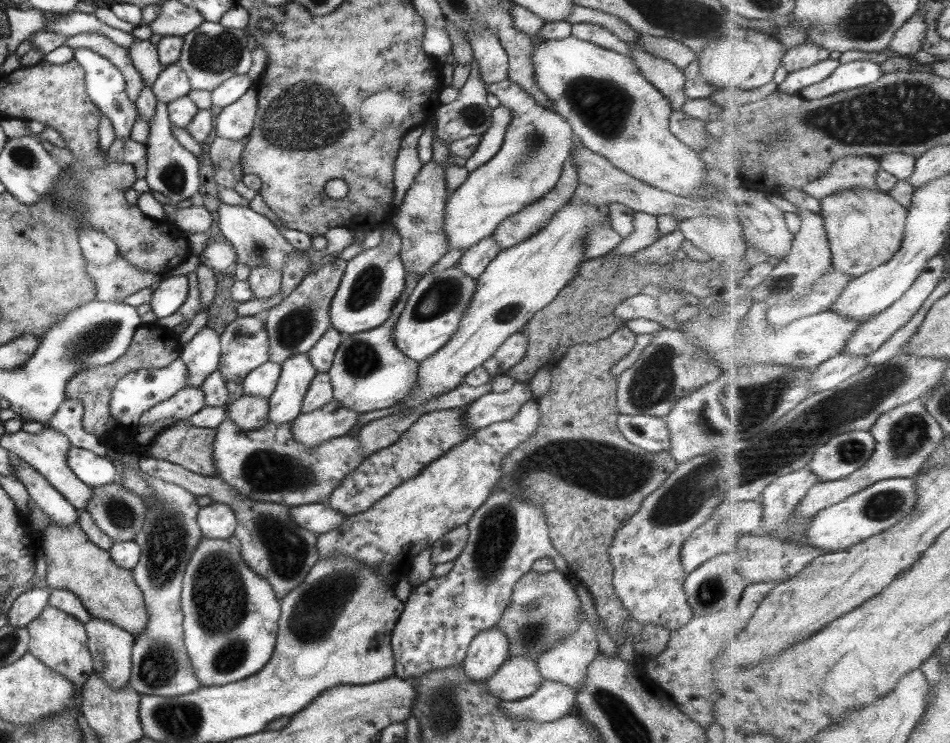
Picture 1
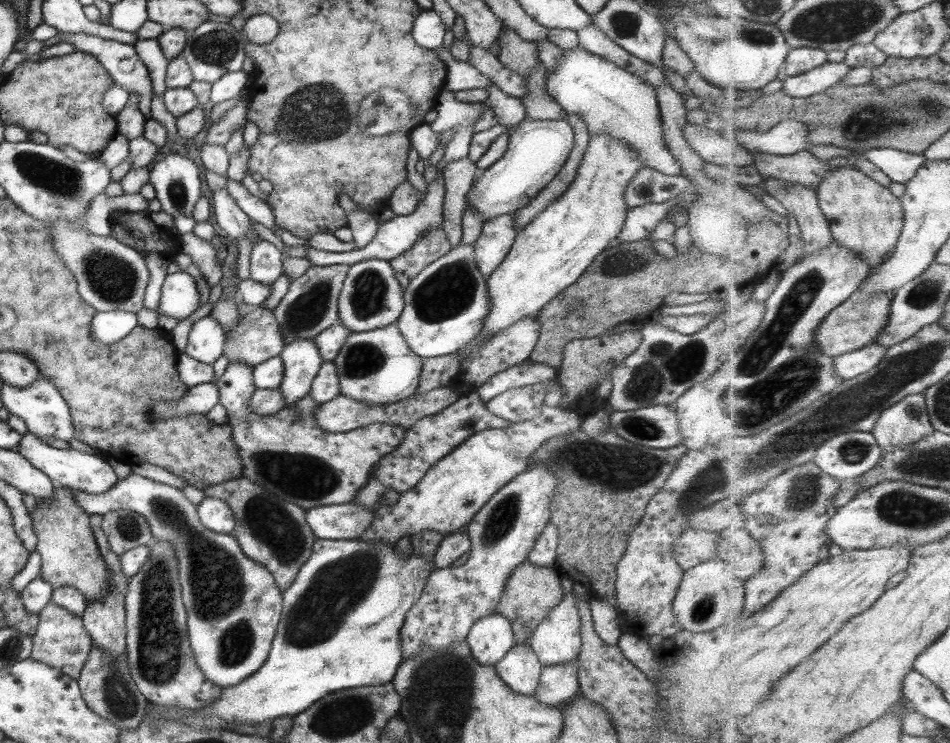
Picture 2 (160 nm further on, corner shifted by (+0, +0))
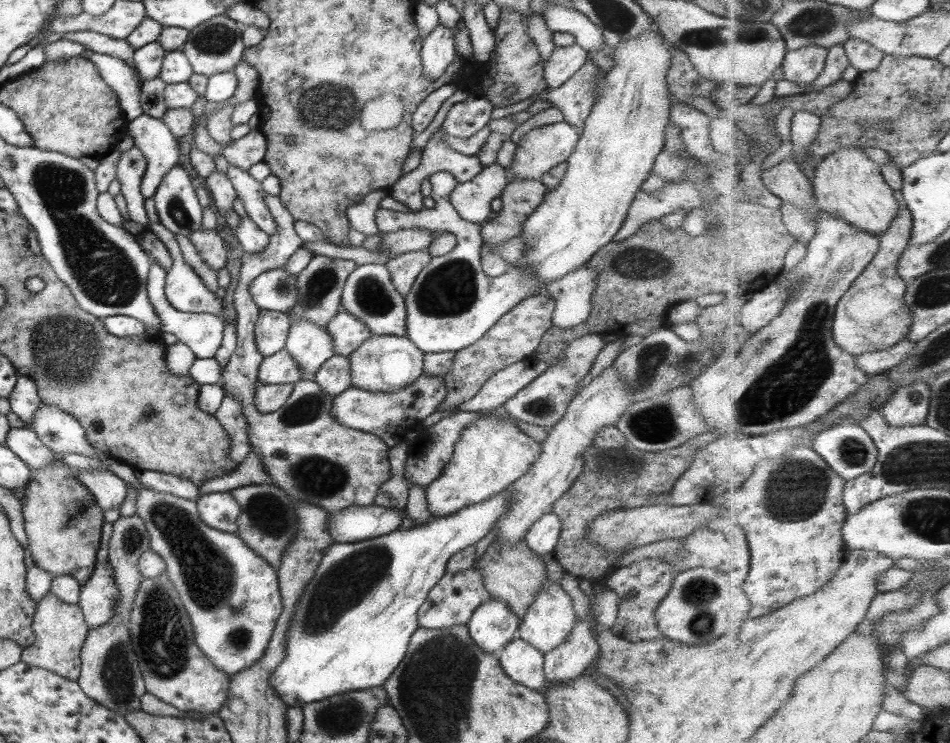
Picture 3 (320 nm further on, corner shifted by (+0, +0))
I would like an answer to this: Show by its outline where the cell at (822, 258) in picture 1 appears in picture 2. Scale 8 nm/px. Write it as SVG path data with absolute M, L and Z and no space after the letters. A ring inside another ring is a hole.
M777 177L756 181L756 186L763 194L777 198L787 212L796 216L805 243L802 258L833 244L832 227L821 210L816 191L804 184L787 182Z

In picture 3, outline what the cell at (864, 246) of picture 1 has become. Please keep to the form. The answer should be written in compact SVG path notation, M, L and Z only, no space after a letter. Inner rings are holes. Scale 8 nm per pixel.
M845 147L836 150L816 165L814 177L814 194L819 208L825 209L847 222L854 224L859 230L879 237L887 232L900 212L900 200L894 194L894 188L881 172L881 167L861 147Z

